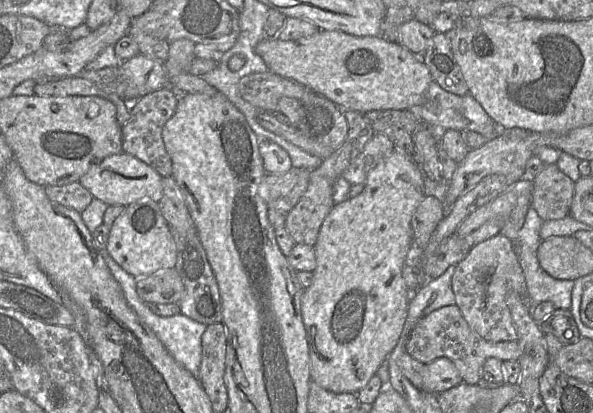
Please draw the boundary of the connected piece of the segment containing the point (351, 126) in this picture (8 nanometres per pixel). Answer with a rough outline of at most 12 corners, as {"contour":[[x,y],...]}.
{"contour":[[343,113],[346,138],[318,168],[285,228],[314,247],[335,205],[333,186],[375,134],[364,114]]}

